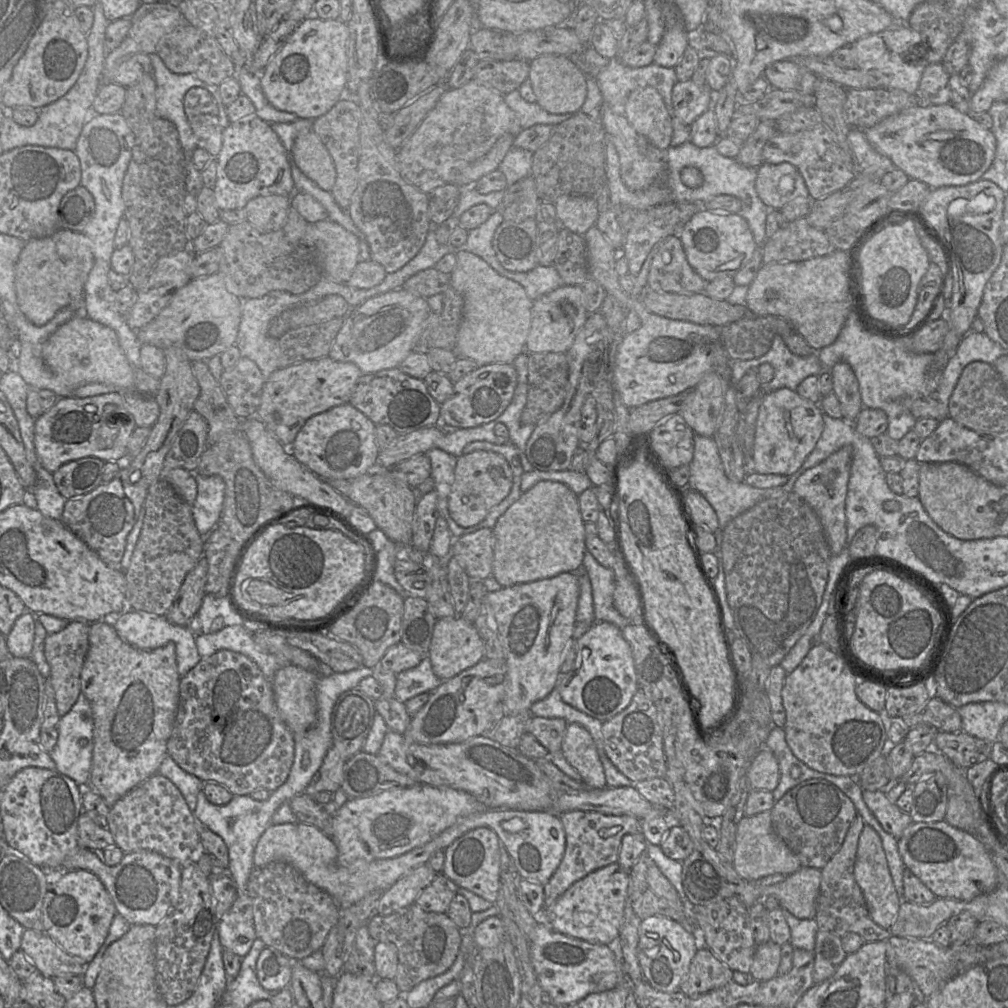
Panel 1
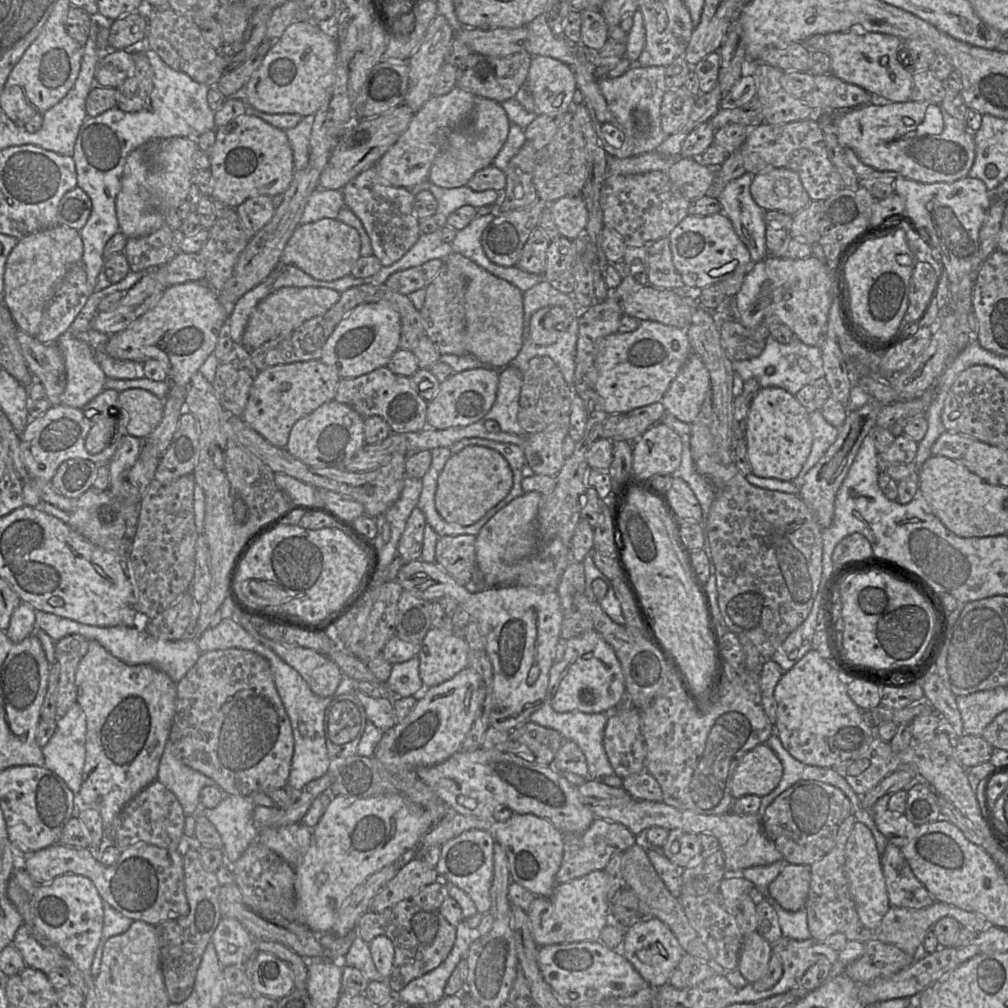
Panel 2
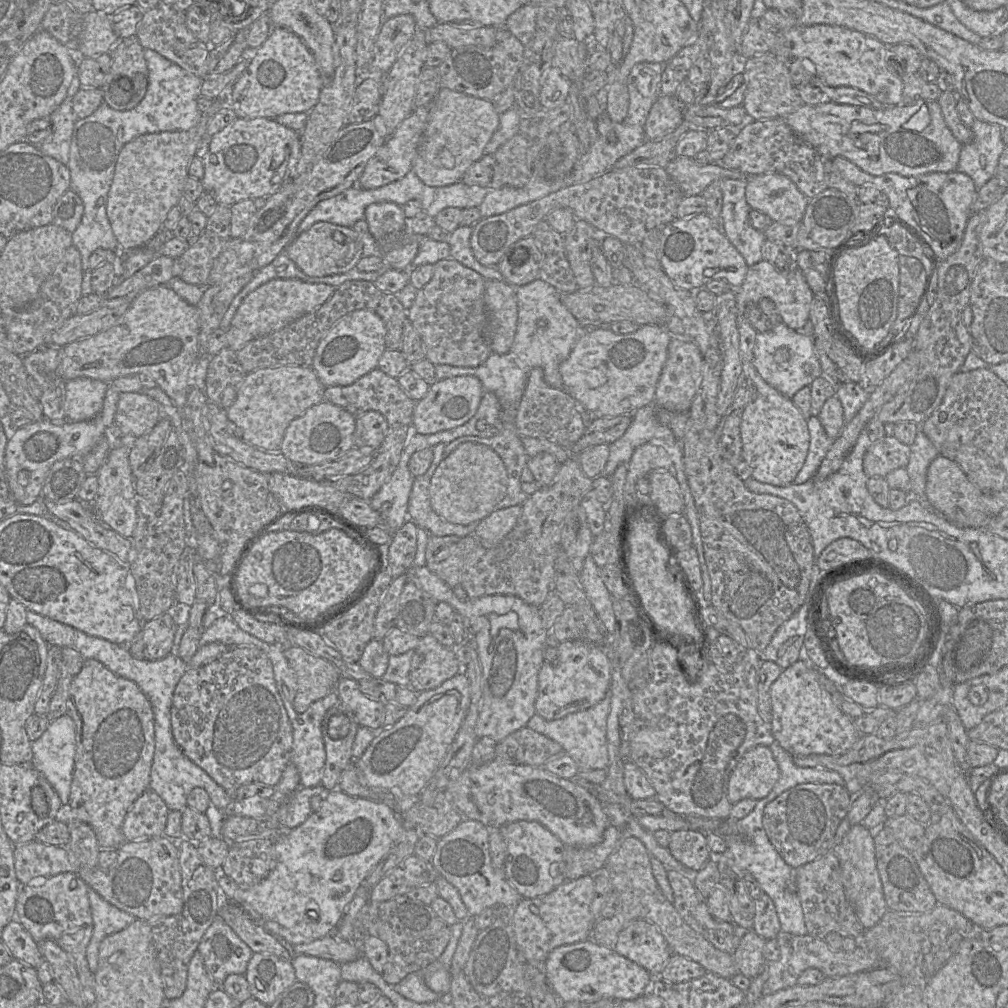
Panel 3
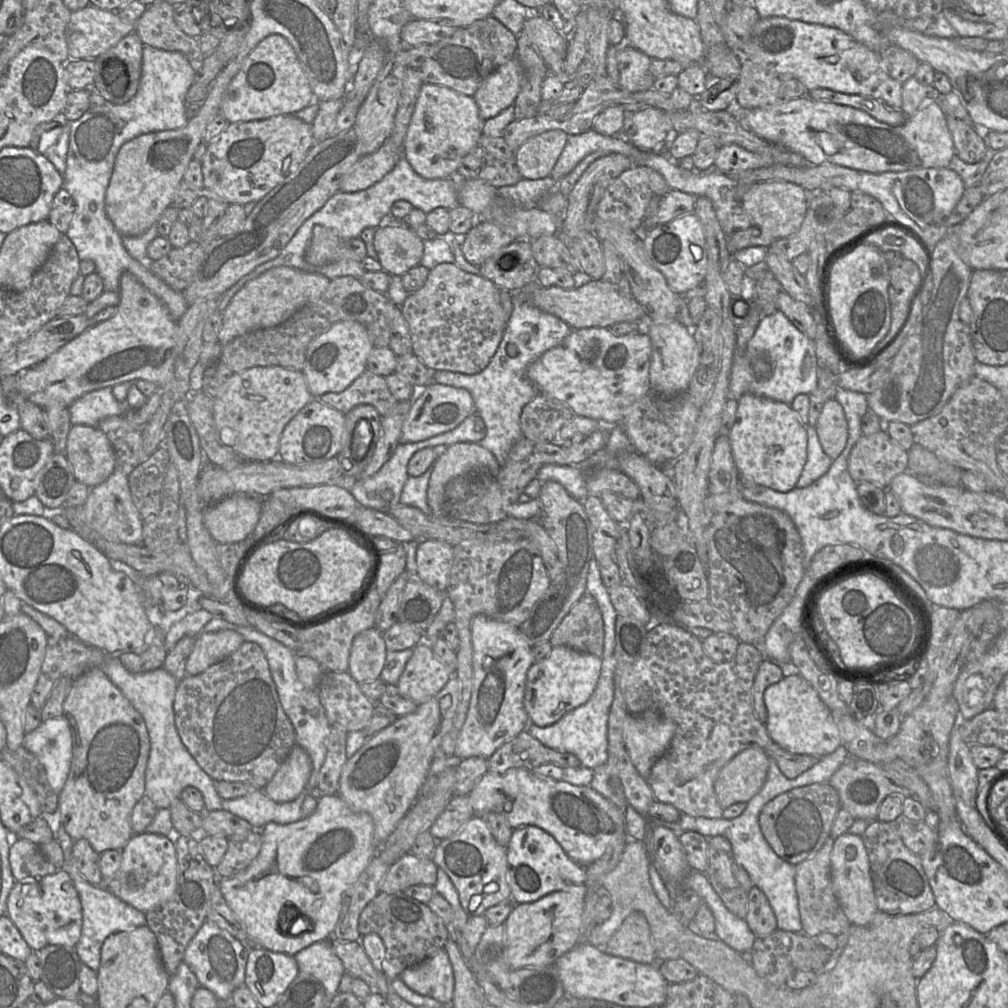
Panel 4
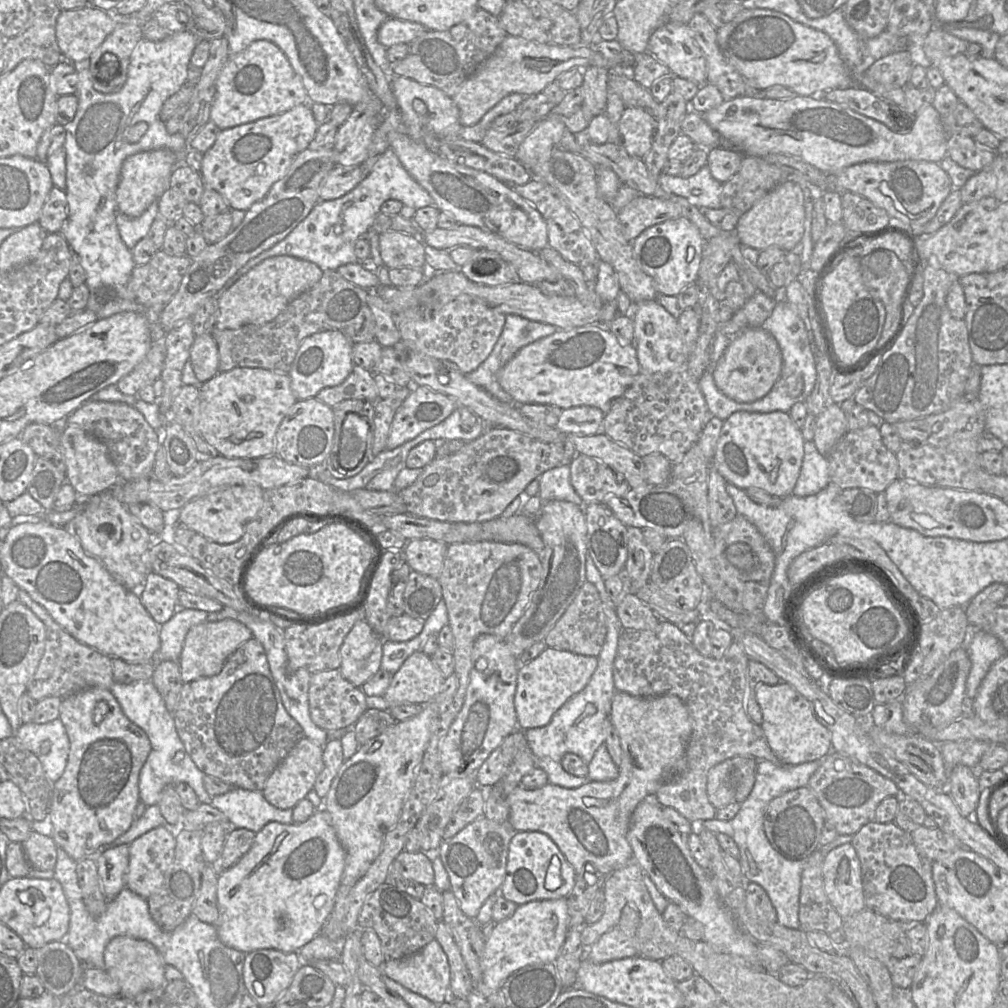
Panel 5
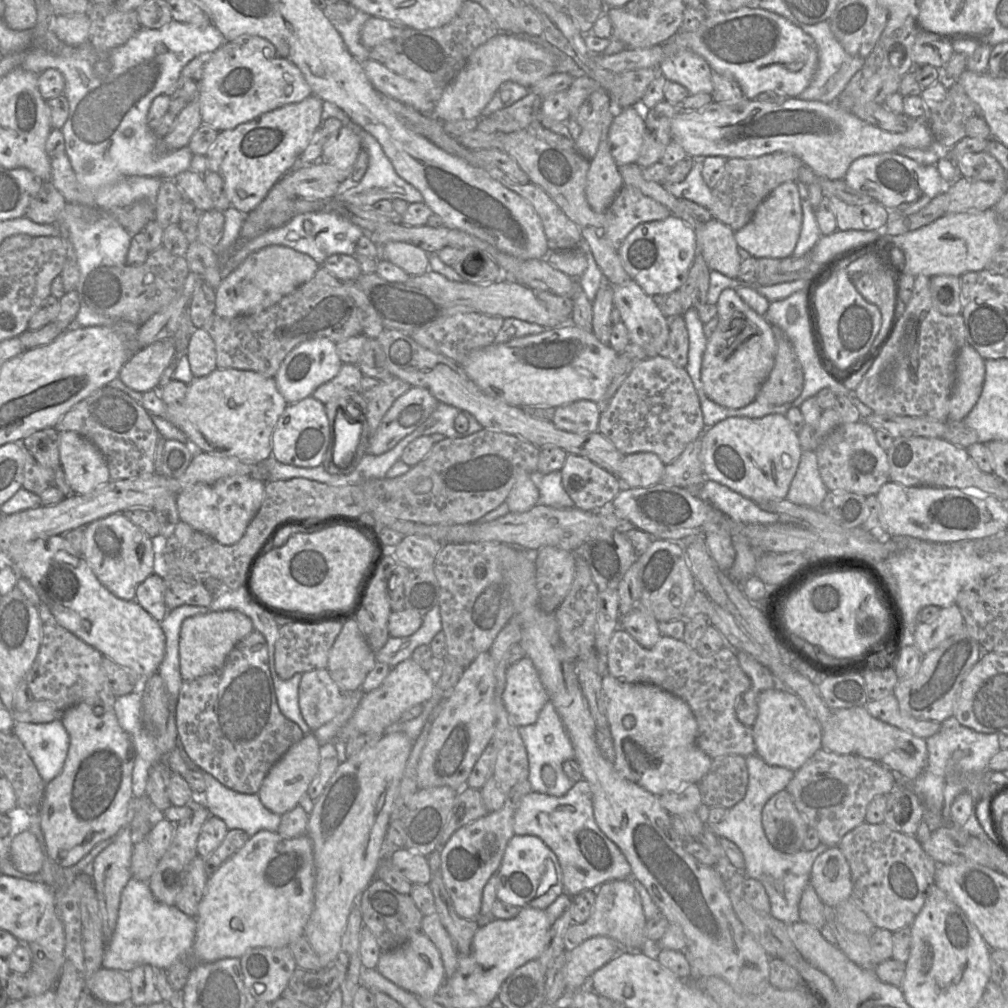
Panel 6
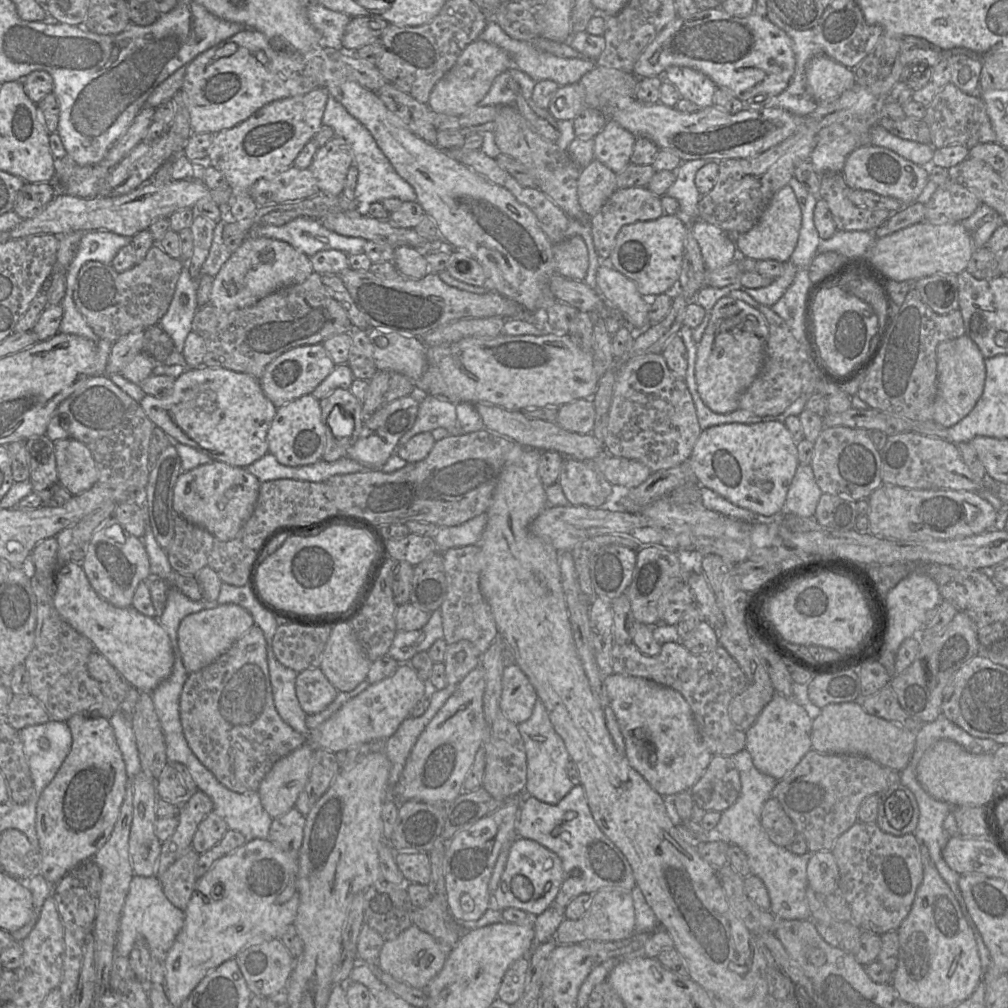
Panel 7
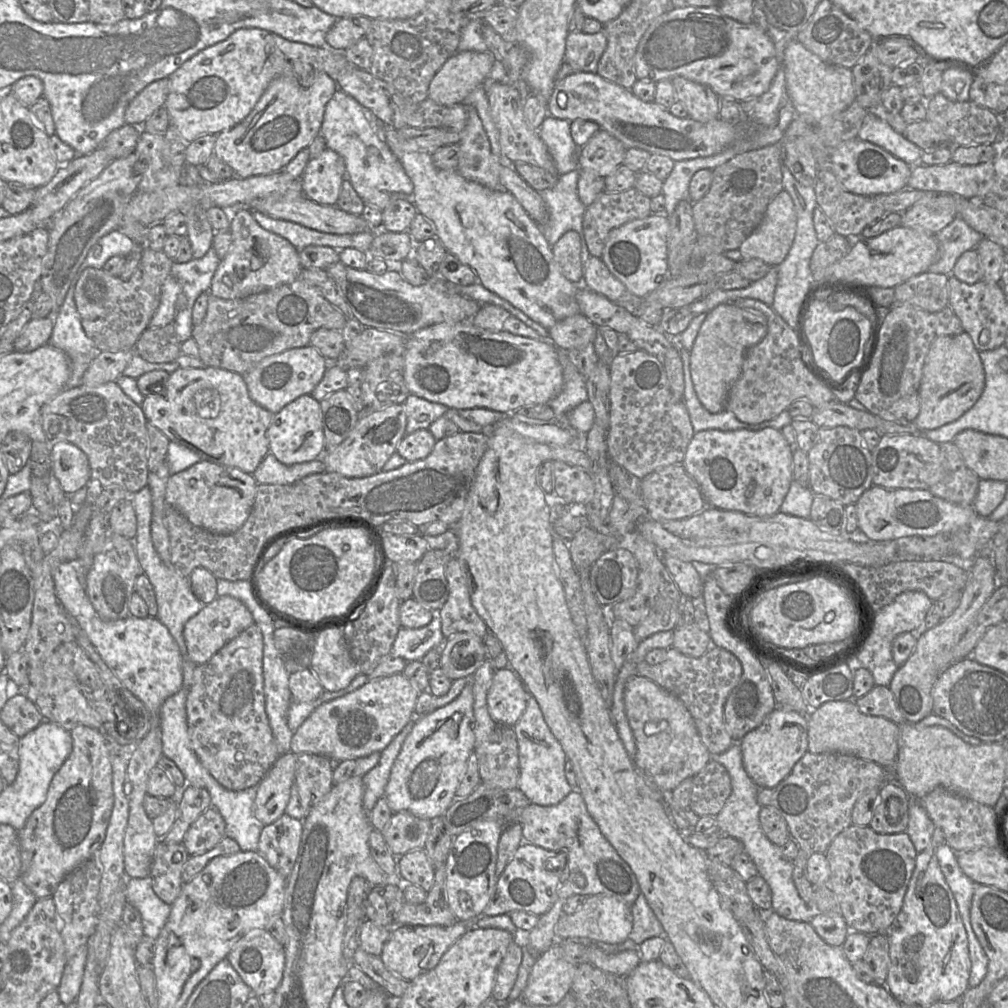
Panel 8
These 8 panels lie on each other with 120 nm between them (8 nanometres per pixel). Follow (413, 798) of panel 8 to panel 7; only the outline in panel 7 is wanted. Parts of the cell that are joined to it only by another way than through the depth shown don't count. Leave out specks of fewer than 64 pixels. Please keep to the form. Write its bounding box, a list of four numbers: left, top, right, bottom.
[395,664,487,803]

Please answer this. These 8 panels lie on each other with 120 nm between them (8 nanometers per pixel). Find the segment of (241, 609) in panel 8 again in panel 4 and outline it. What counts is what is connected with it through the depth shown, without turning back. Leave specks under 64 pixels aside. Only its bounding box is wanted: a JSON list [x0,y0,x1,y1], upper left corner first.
[185,630,244,676]

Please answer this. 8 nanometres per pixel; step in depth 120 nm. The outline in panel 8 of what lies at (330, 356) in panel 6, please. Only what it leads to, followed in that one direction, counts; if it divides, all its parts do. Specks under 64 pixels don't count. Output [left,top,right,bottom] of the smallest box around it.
[244,346,330,414]

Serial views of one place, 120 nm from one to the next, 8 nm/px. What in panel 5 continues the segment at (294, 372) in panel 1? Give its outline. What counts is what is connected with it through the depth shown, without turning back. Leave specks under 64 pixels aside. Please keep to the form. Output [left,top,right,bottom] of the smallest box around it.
[198,367,298,458]

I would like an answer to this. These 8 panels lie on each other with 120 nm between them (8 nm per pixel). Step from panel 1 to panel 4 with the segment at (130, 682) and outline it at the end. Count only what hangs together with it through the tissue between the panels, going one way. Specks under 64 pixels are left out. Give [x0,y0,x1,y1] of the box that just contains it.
[58,668,150,854]

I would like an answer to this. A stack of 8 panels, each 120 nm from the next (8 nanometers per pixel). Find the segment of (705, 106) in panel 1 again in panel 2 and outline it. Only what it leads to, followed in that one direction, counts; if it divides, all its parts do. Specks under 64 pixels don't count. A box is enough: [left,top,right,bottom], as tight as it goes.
[661,88,696,135]

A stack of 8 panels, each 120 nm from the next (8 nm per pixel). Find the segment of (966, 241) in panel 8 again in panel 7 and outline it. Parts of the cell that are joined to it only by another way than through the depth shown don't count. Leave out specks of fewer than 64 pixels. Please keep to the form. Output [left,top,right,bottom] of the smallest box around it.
[961,204,1004,249]

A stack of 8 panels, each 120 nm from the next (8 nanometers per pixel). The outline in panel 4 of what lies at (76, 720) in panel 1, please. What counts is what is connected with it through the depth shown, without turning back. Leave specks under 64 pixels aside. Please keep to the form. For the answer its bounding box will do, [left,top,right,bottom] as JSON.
[22,717,72,794]

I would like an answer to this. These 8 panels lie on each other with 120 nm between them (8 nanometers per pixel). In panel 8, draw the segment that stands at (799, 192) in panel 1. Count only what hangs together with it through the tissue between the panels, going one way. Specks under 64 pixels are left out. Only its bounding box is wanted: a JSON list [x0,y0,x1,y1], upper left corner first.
[741,190,796,267]

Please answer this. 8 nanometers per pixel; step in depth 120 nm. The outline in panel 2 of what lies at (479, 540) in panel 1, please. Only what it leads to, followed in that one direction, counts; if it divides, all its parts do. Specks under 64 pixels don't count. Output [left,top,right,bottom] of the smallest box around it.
[435,536,477,585]

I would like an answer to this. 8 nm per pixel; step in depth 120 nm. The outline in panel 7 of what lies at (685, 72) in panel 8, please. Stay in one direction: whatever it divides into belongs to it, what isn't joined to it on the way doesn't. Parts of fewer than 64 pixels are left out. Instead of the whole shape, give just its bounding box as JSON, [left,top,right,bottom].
[633,7,795,101]

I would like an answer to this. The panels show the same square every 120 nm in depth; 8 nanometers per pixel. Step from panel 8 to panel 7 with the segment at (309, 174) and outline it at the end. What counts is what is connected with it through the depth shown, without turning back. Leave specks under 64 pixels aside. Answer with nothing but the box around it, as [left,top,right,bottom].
[309,135,354,196]

